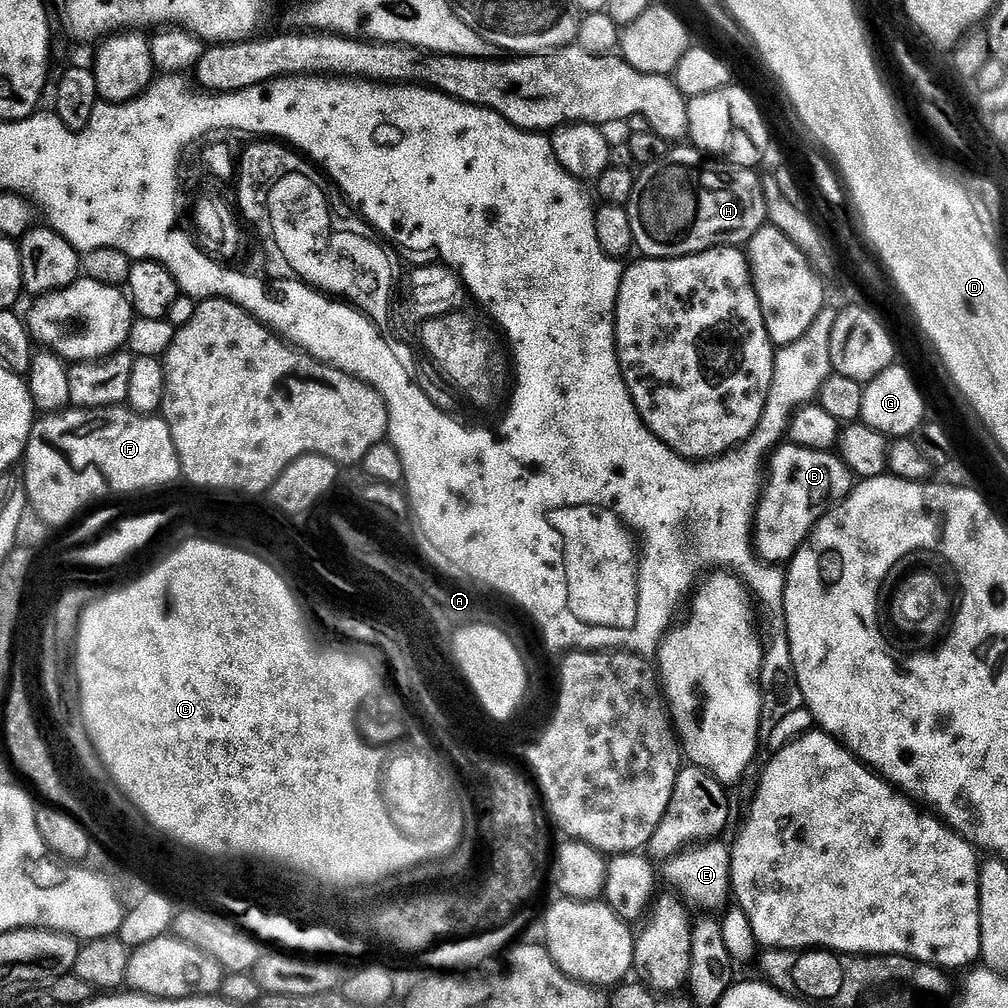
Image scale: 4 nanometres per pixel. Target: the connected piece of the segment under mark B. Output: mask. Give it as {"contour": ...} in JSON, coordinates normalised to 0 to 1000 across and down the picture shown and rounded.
{"contour":[[[785,438],[771,443],[750,503],[748,539],[754,554],[764,560],[777,561],[779,556],[774,548],[790,549],[812,517],[823,504],[828,504],[839,495],[846,483],[845,467],[832,451],[794,444]]]}

